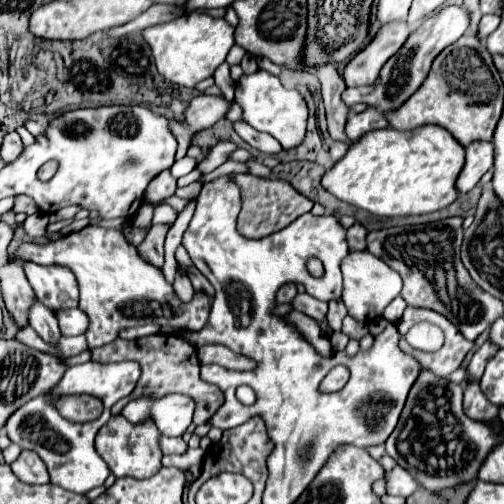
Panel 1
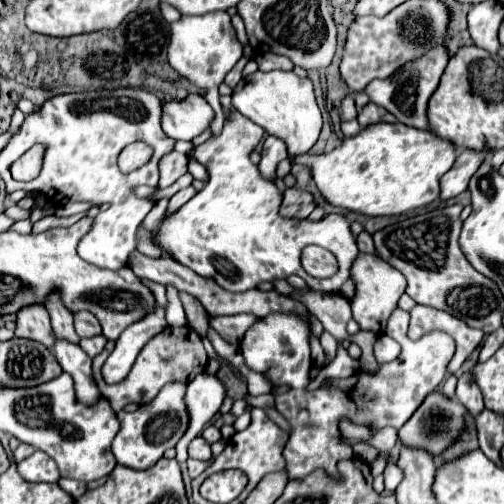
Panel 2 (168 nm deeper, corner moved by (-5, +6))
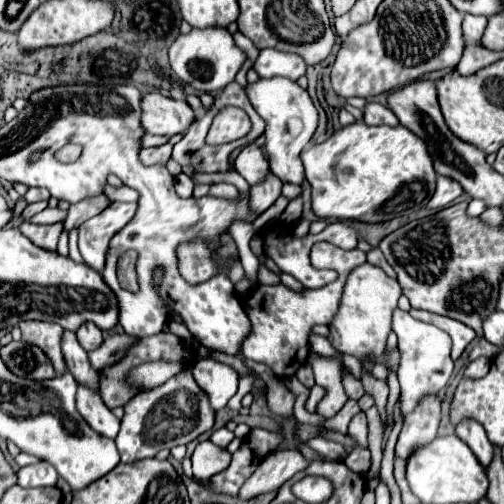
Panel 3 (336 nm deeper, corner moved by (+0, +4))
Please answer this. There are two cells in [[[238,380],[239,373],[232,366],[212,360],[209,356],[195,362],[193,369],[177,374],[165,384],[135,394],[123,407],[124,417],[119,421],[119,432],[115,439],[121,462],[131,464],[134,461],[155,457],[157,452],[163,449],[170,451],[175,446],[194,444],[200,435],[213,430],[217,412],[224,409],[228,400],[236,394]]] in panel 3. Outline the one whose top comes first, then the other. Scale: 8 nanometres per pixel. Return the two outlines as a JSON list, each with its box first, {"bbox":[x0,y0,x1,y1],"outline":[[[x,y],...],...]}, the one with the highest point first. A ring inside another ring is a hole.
[{"bbox":[190,357,239,411],"outline":[[[209,357],[193,364],[190,370],[198,387],[207,394],[211,408],[215,411],[224,409],[228,400],[238,390],[239,373],[228,364],[222,364]]]},{"bbox":[115,370,217,464],"outline":[[[190,370],[158,387],[141,390],[123,409],[124,417],[119,421],[115,443],[124,464],[155,457],[163,449],[170,451],[175,446],[194,444],[200,435],[213,430],[217,418],[217,411],[211,408],[209,397],[198,387]]]}]

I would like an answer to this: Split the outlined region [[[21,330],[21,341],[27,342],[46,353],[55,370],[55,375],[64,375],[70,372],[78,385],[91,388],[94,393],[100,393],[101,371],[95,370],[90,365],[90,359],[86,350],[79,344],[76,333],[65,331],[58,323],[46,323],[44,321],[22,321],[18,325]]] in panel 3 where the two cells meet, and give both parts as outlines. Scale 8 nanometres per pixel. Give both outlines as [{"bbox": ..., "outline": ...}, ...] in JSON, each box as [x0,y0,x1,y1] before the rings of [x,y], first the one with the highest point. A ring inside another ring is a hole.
[{"bbox":[18,321,67,375],"outline":[[[22,321],[18,325],[21,330],[21,341],[27,342],[46,353],[55,370],[55,375],[64,375],[67,371],[61,347],[65,328],[58,323],[44,321]]]},{"bbox":[61,331,101,393],"outline":[[[65,331],[61,342],[63,359],[66,361],[67,372],[70,372],[78,385],[91,388],[94,393],[100,393],[101,371],[90,365],[86,350],[79,344],[76,333]]]}]

